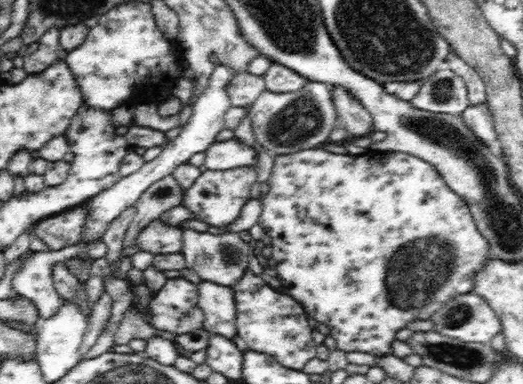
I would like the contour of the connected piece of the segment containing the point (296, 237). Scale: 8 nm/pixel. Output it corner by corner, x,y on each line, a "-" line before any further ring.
323,147
303,149
274,157
274,166
266,181
269,191
263,197
262,212
258,224
271,239
272,258
275,271
281,281
281,290
294,297
306,309
308,315
318,323
329,327
331,336
337,341
337,349
345,353
361,351
373,356
393,355
391,347
399,329
415,319
430,319
440,305
446,304
458,295
472,291
476,274
479,273
490,257
488,241
478,230
467,202
447,187
443,176
426,161
399,151
374,151
352,155
334,154

